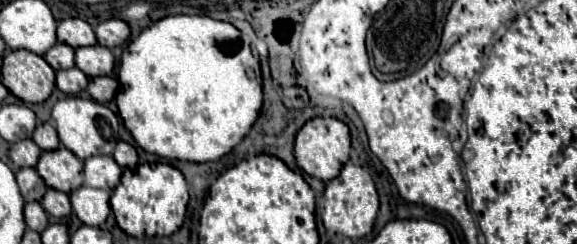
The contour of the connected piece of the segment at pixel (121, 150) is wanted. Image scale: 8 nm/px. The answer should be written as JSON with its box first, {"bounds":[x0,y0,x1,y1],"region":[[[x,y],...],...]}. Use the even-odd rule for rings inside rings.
{"bounds":[113,141,137,167],"region":[[[119,141],[119,143],[115,145],[113,159],[117,161],[119,167],[135,167],[135,165],[137,165],[137,151],[135,151],[129,143]]]}

